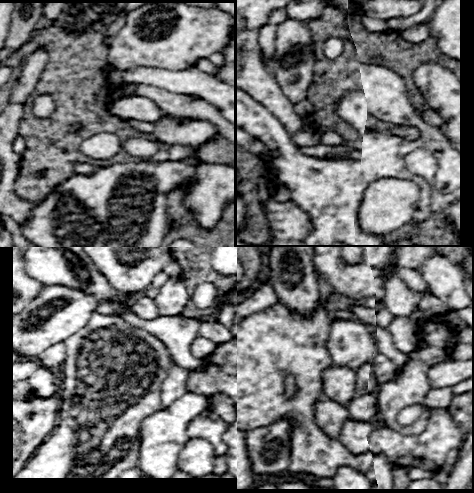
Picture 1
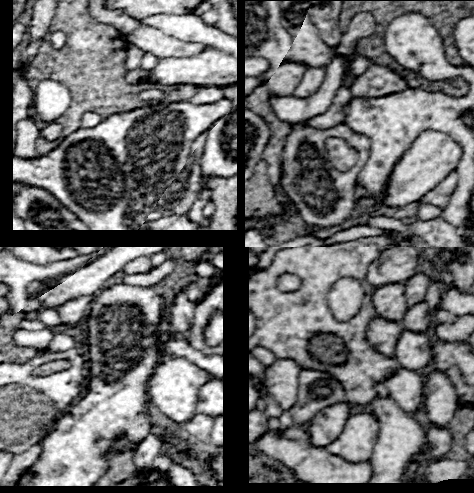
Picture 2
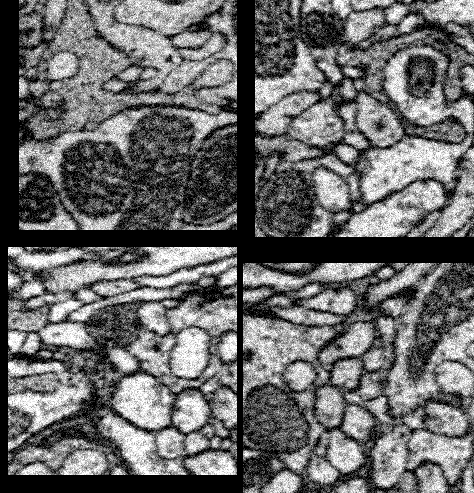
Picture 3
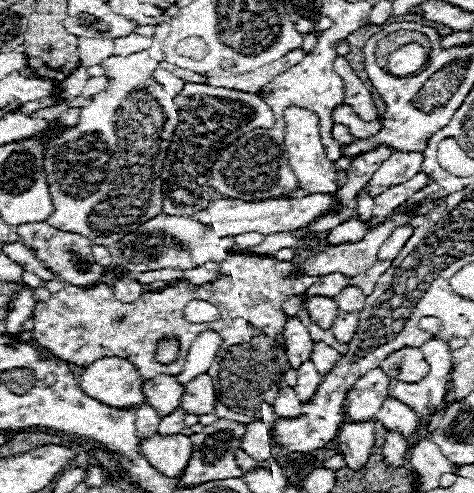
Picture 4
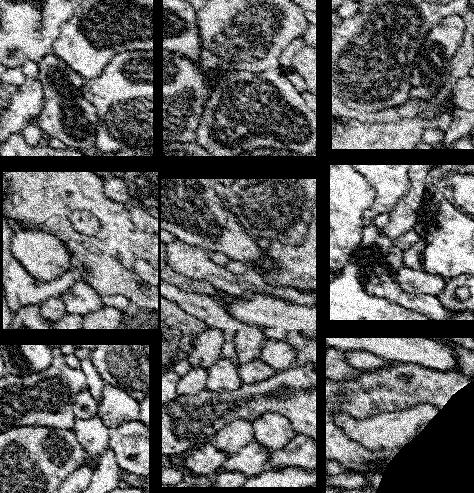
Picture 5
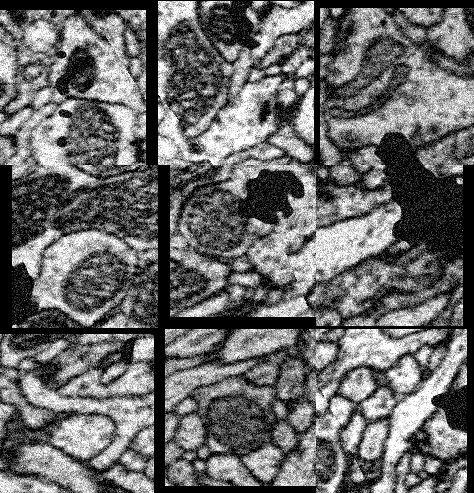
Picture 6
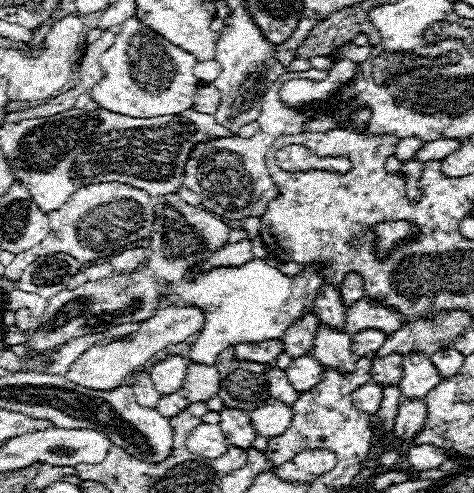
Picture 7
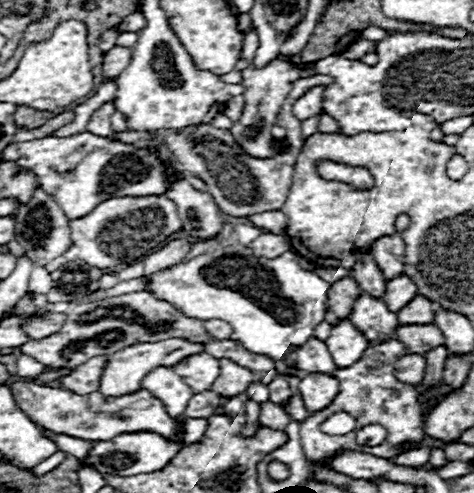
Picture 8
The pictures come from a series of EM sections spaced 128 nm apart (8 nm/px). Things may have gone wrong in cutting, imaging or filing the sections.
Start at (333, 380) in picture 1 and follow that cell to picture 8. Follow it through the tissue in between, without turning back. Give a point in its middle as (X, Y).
(370, 279)

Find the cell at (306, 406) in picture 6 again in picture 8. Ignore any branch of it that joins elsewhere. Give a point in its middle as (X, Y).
(347, 344)

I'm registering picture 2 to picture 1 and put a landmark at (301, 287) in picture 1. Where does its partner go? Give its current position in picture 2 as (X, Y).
(340, 227)

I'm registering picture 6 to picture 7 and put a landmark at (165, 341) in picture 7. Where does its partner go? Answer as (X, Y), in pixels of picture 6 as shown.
(141, 394)

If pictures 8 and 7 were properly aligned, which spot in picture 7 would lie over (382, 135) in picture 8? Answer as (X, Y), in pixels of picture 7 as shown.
(361, 136)

